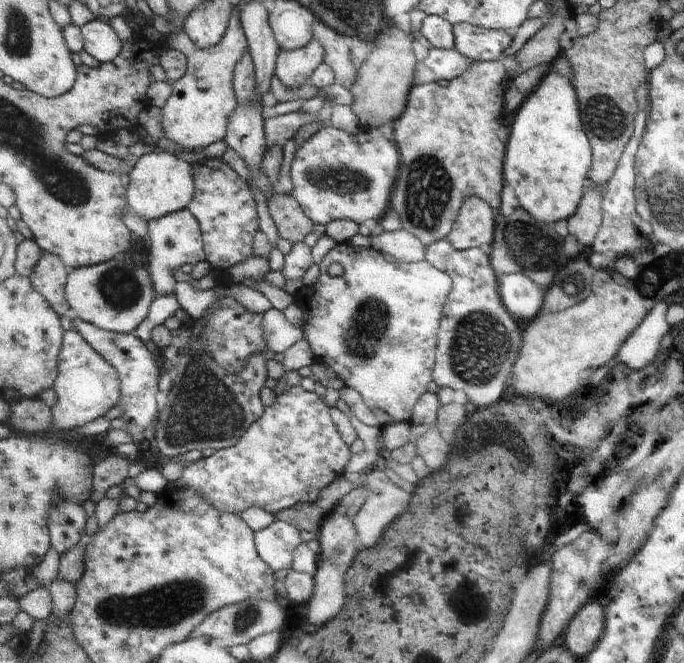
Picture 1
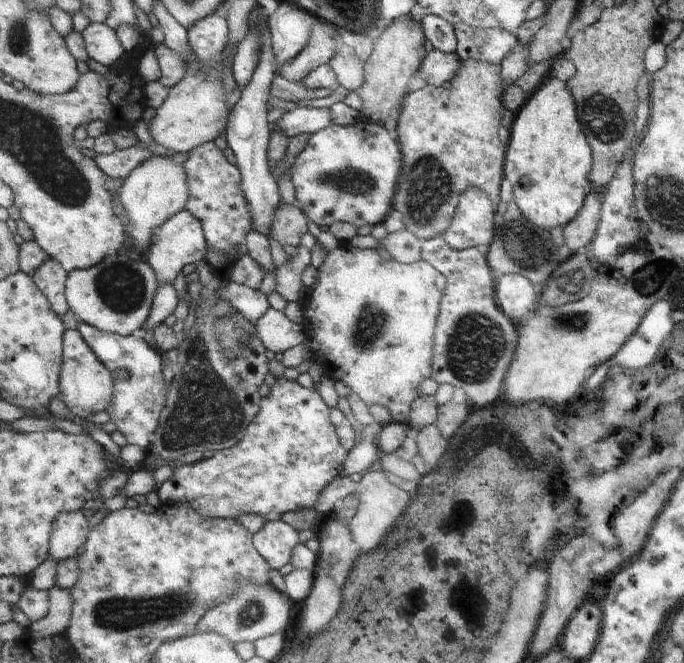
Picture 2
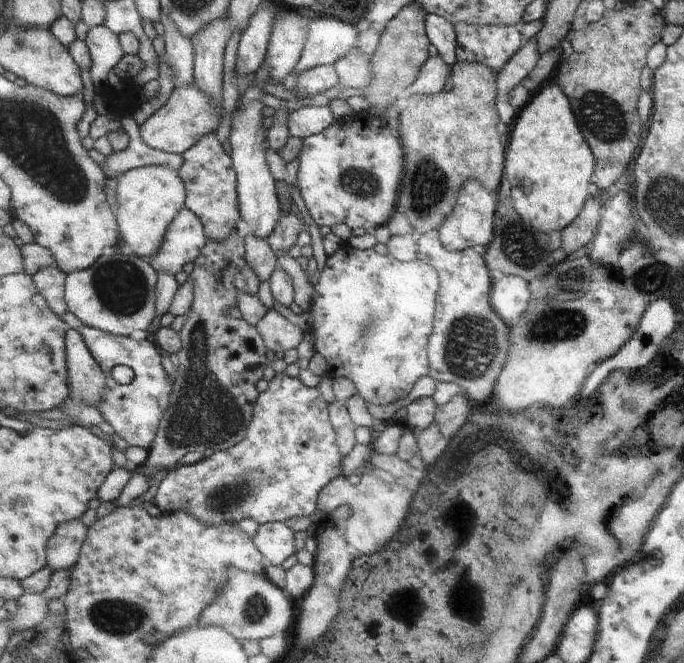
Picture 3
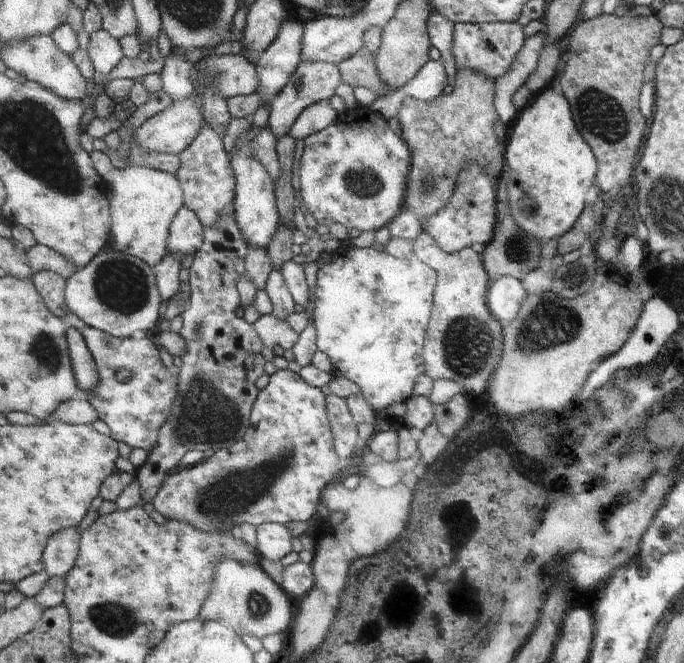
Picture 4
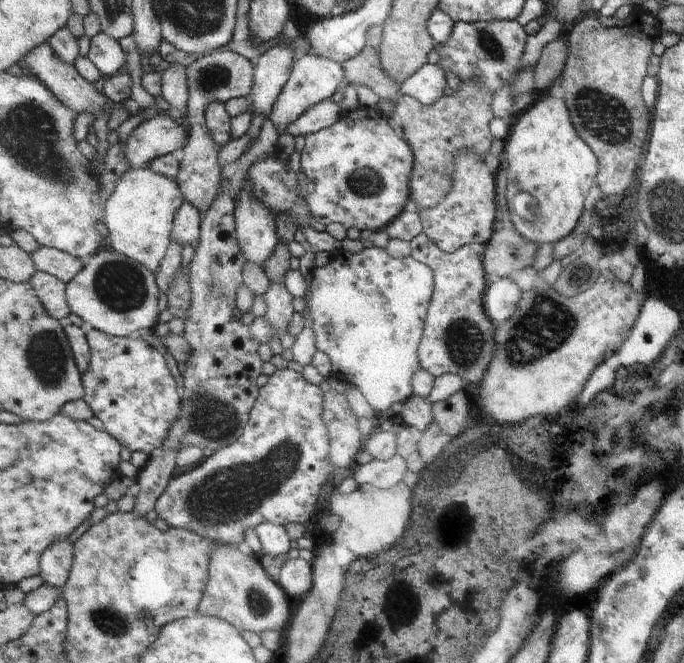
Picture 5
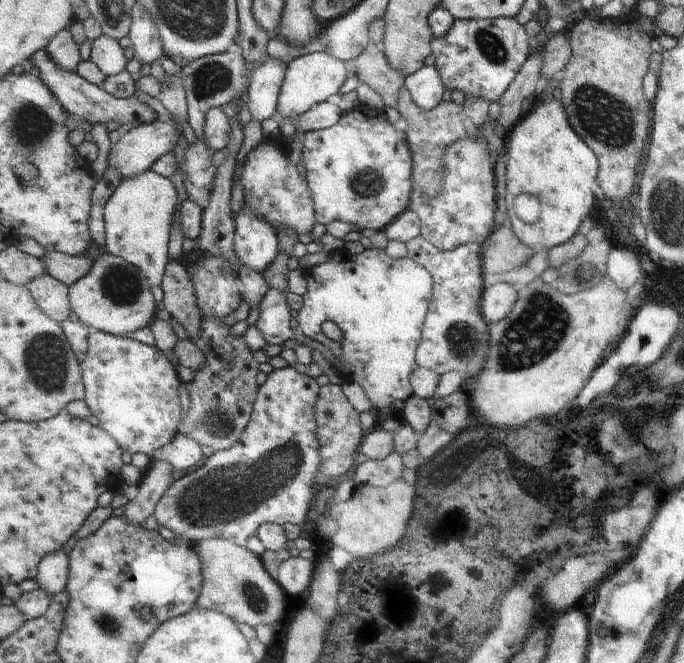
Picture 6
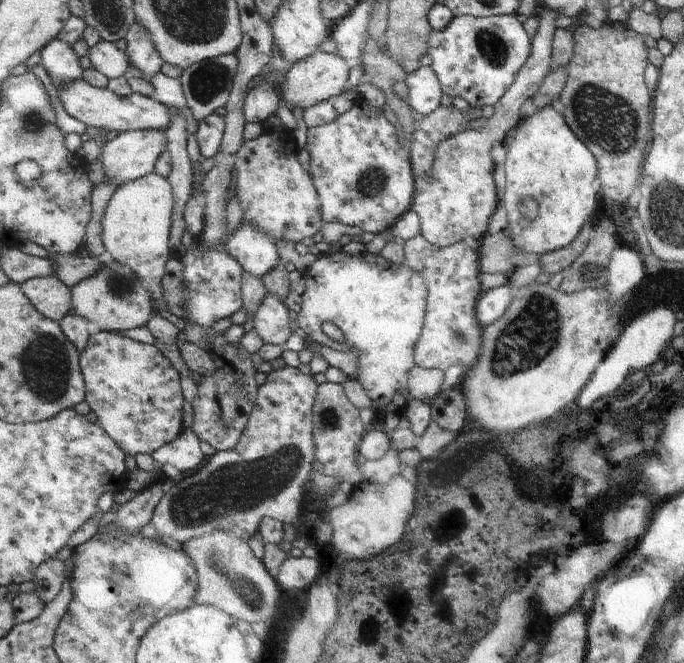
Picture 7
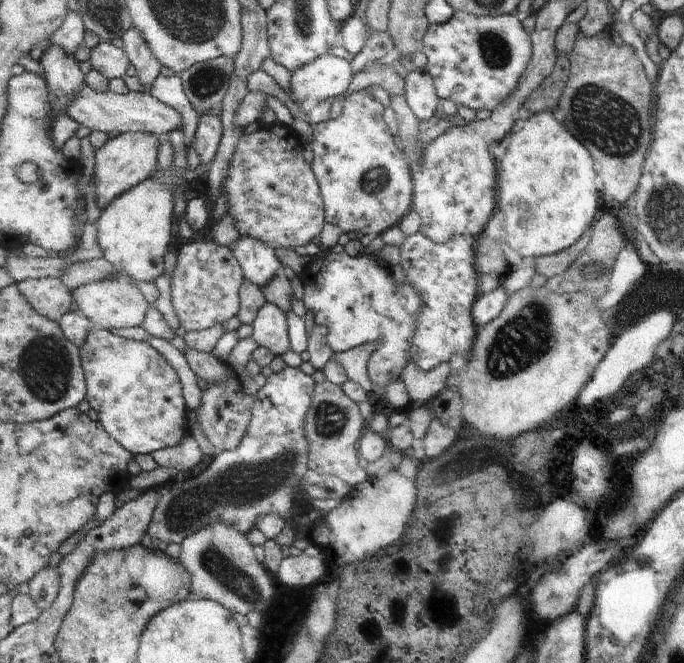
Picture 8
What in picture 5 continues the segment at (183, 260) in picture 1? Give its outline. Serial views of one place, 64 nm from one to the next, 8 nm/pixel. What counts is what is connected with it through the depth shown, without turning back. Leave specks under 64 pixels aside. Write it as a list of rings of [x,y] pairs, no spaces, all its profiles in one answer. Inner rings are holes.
[[[185,202],[181,210],[177,211],[171,240],[175,240],[175,244],[179,244],[181,248],[189,245],[195,249],[201,244],[202,226],[201,214],[193,204]]]

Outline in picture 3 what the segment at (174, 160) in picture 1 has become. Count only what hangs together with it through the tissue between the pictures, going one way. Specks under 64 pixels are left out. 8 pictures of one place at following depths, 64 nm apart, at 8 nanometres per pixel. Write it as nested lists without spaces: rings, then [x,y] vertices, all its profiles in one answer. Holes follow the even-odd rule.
[[[145,166],[117,176],[116,181],[116,218],[125,250],[143,258],[151,258],[161,250],[169,224],[186,207],[187,190],[181,174],[179,170],[167,166]]]

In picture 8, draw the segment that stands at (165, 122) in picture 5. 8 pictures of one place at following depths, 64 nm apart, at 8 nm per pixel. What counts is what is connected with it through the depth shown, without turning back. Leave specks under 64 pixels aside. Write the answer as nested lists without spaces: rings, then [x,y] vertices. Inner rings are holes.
[[[125,133],[109,139],[103,148],[96,150],[96,166],[93,174],[96,204],[106,209],[117,196],[152,177],[158,169],[158,154],[159,140],[155,134]]]

